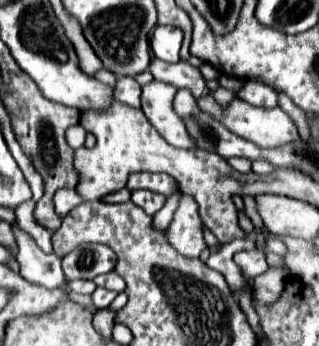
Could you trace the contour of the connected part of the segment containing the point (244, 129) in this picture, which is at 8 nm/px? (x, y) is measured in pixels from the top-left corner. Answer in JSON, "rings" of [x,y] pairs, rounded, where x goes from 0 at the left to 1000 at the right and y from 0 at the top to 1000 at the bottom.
{"rings":[[[652,266],[652,272],[633,277],[633,283],[614,283],[614,306],[621,306],[639,329],[677,341],[677,347],[718,379],[746,387],[746,393],[759,393],[765,405],[796,410],[796,416],[815,422],[815,428],[865,428],[865,422],[884,422],[884,416],[903,416],[903,410],[940,399],[940,393],[934,393],[934,376],[928,376],[928,358],[915,353],[915,341],[909,341],[878,306],[865,306],[865,312],[809,312],[809,306],[790,306],[790,301],[777,301],[777,295],[765,295],[765,289],[737,280],[715,306],[696,312],[696,306],[671,289],[665,266]]]}

